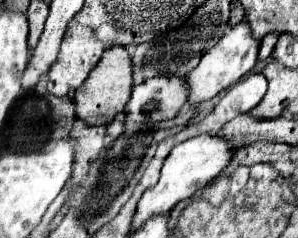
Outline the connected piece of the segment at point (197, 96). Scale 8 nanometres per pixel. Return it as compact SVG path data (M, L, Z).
M241 20L239 24L227 28L227 32L221 36L221 40L201 56L201 62L197 64L197 68L193 68L193 72L189 72L189 100L187 104L201 104L209 98L213 98L215 94L219 94L221 90L229 88L231 84L239 82L245 74L249 74L253 70L253 66L259 60L259 46L261 42L251 34L249 22Z

